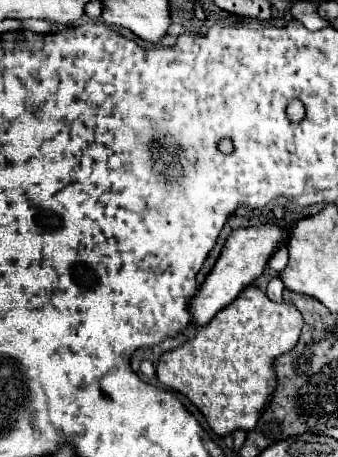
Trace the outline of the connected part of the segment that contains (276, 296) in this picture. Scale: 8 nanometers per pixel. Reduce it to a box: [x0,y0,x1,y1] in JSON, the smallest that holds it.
[266,278,284,302]

